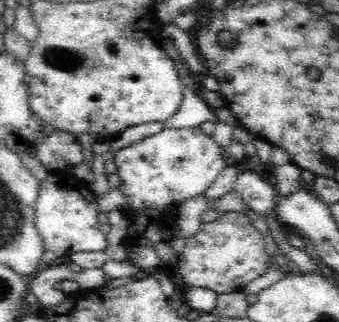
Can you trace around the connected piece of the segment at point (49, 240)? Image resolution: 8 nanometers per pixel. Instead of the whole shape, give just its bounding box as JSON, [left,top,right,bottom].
[34,170,108,263]

